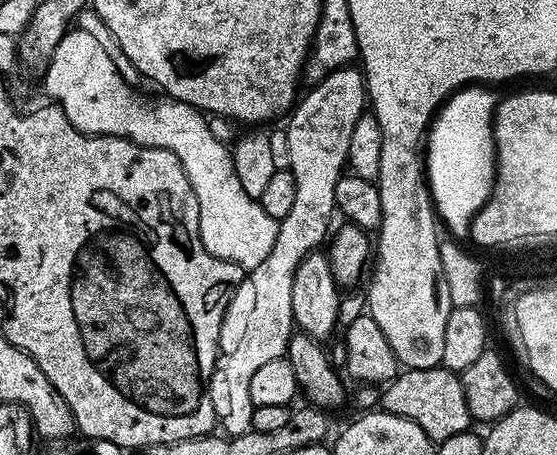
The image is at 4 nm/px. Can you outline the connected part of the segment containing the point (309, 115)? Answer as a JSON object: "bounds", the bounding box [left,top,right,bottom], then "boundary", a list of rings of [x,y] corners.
{"bounds":[207,67,369,437],"boundary":[[[355,67],[337,69],[306,91],[308,93],[304,97],[302,94],[290,110],[291,122],[287,125],[289,168],[293,179],[297,179],[293,207],[289,215],[279,222],[277,239],[269,255],[265,255],[257,267],[250,269],[243,282],[235,288],[221,323],[219,355],[207,390],[218,428],[228,437],[245,435],[253,428],[254,421],[251,420],[257,414],[253,399],[249,399],[249,383],[253,374],[264,363],[286,354],[295,329],[293,271],[297,271],[297,263],[301,263],[305,255],[316,252],[328,240],[331,216],[334,218],[337,213],[336,185],[344,176],[347,165],[349,138],[353,135],[357,119],[369,105],[367,82]]]}

